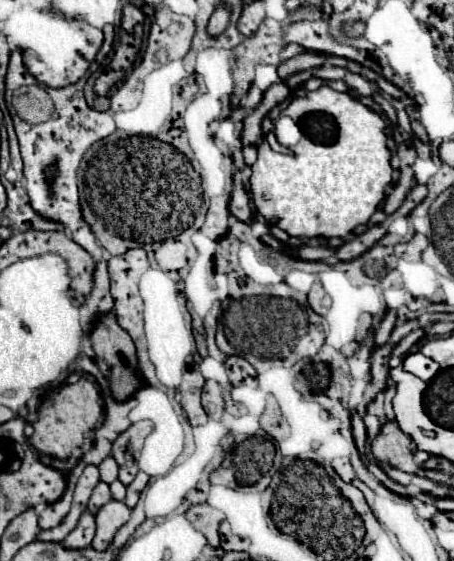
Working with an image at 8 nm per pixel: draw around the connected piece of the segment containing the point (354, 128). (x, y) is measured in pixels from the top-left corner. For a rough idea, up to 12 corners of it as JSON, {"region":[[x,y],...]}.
{"region":[[327,85],[257,147],[255,209],[289,237],[345,239],[391,183],[385,121]]}

